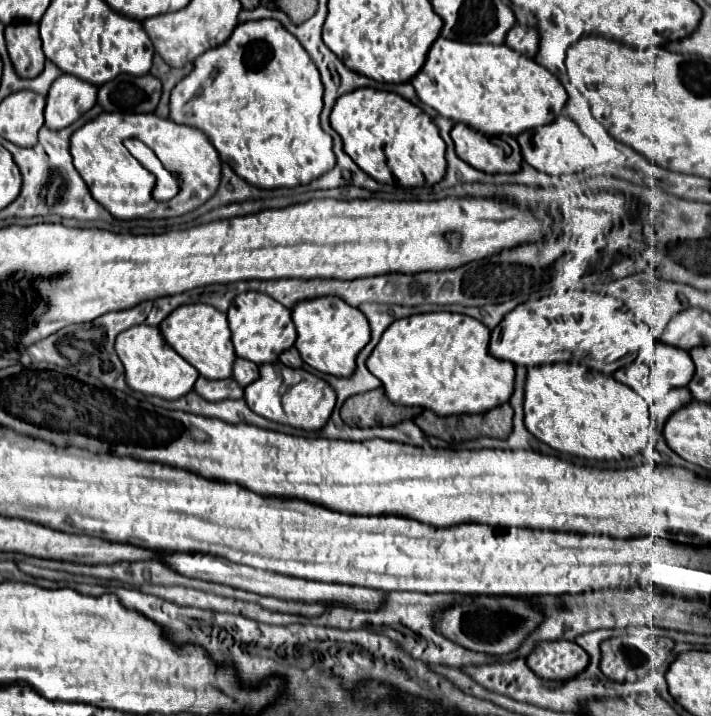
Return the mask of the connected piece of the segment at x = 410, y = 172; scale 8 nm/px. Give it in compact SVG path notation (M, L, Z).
M359 88L339 98L331 112L331 126L341 136L345 152L355 164L383 184L431 186L443 180L447 170L445 142L431 118L393 92Z

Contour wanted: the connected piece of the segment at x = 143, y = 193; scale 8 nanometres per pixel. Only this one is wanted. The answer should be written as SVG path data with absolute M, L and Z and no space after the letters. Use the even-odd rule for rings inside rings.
M103 112L95 120L73 132L71 154L73 164L87 184L91 196L119 220L183 216L207 202L219 188L221 180L221 158L207 136L193 126L181 126L169 118L159 118L155 114ZM129 136L147 144L167 168L181 170L183 186L175 198L171 198L169 202L157 202L151 198L155 176L147 172L135 158L131 158L129 150L123 146L123 140Z

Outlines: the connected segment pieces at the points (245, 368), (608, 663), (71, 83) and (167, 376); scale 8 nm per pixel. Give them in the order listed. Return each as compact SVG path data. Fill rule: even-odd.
M243 358L235 360L233 366L233 378L239 382L241 388L245 388L247 384L251 384L255 378L259 376L259 366L255 362L247 362Z
M609 638L601 644L601 672L615 682L629 680L631 666L625 660L623 646L621 646L619 638Z
M61 74L49 94L47 94L47 106L45 106L45 126L51 130L61 130L73 124L81 112L81 100L87 98L87 106L97 102L97 88L77 76L71 74Z
M139 324L139 326L127 328L125 332L121 332L117 336L115 350L117 350L117 354L119 354L119 358L125 366L127 384L135 392L159 396L159 398L165 398L165 400L177 400L177 398L185 396L187 392L191 392L195 380L199 378L199 372L187 360L183 360L163 340L159 328L153 328L153 326Z

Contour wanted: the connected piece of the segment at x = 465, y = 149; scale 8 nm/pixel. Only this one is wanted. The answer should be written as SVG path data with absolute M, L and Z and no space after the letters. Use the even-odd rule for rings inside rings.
M455 124L451 136L459 158L487 174L513 174L523 162L515 138L479 134L463 124Z

